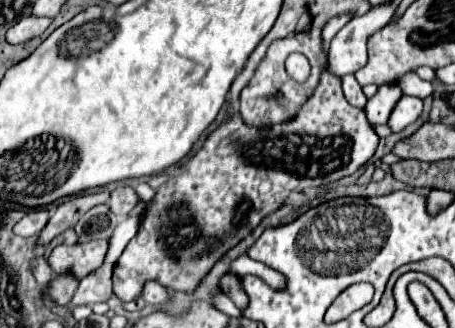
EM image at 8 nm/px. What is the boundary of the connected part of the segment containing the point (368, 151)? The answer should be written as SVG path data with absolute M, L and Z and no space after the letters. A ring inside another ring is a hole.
M327 68L323 70L313 94L289 122L255 128L247 126L241 114L235 112L207 136L201 150L181 166L181 174L171 176L147 202L147 210L145 214L141 214L135 238L127 244L113 268L113 294L121 302L137 300L143 280L157 280L165 288L193 292L199 280L229 248L241 242L261 222L263 216L275 212L291 192L299 192L299 188L295 188L299 184L299 178L289 174L283 164L315 164L317 170L333 170L331 180L339 180L363 166L375 154L377 142L379 136L369 126L365 112L345 100L341 80L333 76ZM265 180L271 180L273 184L267 192Z

